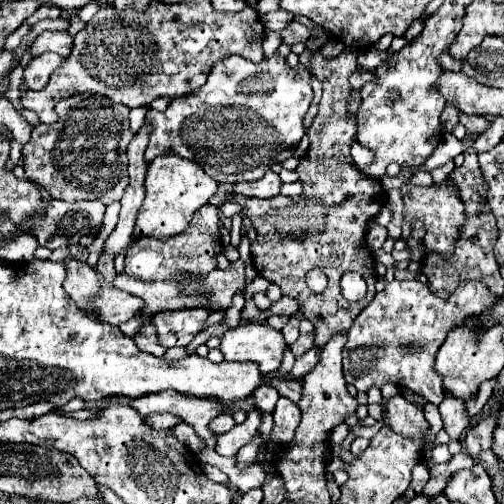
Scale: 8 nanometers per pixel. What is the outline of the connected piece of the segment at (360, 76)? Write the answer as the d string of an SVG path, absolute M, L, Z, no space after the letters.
M358 67L352 75L350 75L350 89L354 91L360 91L368 81L374 81L376 75L372 71L364 71L362 67Z

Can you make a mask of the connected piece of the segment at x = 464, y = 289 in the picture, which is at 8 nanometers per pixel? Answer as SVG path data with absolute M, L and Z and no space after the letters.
M416 279L412 281L392 281L386 285L384 291L376 293L372 303L362 309L362 313L354 319L352 329L348 331L348 341L344 345L344 377L348 385L354 385L358 391L368 391L370 387L382 387L384 383L394 383L396 387L408 387L414 393L426 397L430 403L440 405L444 399L442 391L442 379L434 371L434 359L436 351L444 343L450 329L456 327L456 323L462 323L470 315L482 313L482 309L490 309L498 297L492 293L486 293L486 287L480 281L468 281L466 285L460 285L448 301L442 301L440 297L434 297L434 293L428 291L428 287Z

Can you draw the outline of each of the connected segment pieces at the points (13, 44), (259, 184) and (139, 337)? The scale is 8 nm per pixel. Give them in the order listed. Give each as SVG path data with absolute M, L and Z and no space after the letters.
M24 23L20 29L16 29L8 39L6 39L6 45L4 45L4 51L14 51L18 45L20 45L20 41L24 39L24 35L30 31L30 27Z
M266 171L266 175L258 181L244 181L244 183L236 183L232 187L232 195L238 197L256 197L256 199L268 199L268 197L276 197L280 193L282 181L280 175L276 175L274 171Z
M144 323L140 327L140 331L134 337L134 343L138 345L138 349L142 349L144 353L150 353L154 357L162 357L166 353L166 349L162 349L162 345L158 345L158 337L154 333L152 323Z

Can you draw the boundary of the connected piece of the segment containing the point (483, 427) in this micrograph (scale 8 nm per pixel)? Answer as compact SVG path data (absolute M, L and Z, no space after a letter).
M490 415L488 419L482 419L478 423L474 423L468 433L466 433L466 451L470 457L478 457L480 451L490 449L492 447L492 431L496 427L496 417Z

